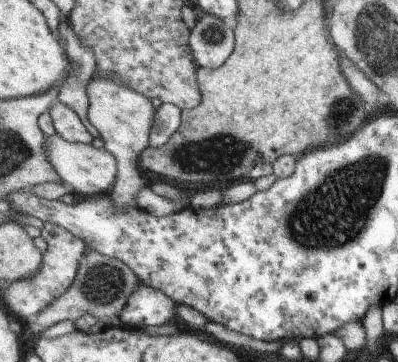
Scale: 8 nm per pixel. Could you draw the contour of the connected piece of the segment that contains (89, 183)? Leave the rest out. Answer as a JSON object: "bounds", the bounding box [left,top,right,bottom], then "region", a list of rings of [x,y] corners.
{"bounds":[46,136,119,196],"region":[[[48,136],[48,139],[50,142],[46,149],[46,155],[72,190],[79,194],[85,194],[85,196],[111,192],[109,190],[112,190],[111,188],[116,183],[119,167],[117,157],[112,155],[108,148],[105,146],[95,148],[88,144],[72,143],[61,136]]]}

